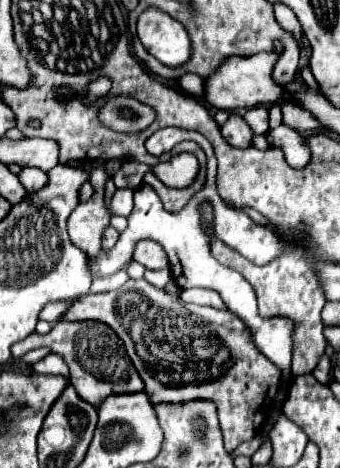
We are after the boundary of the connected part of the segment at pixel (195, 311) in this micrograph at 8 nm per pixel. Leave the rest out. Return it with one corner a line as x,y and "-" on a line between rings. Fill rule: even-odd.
142,278
128,280
122,288
106,294
82,296
68,308
64,318
72,322
98,320
112,326
112,330
124,340
128,356
144,382
144,394
150,398
150,402
156,404
210,398
218,406
218,418
224,434
226,452
232,452
238,444
248,442
250,438
254,438
254,434
260,432
266,420
266,406
268,402
274,402
278,392
280,370
254,348
250,332
238,318
234,318
230,310
184,304
178,296
172,296
166,290
158,290

